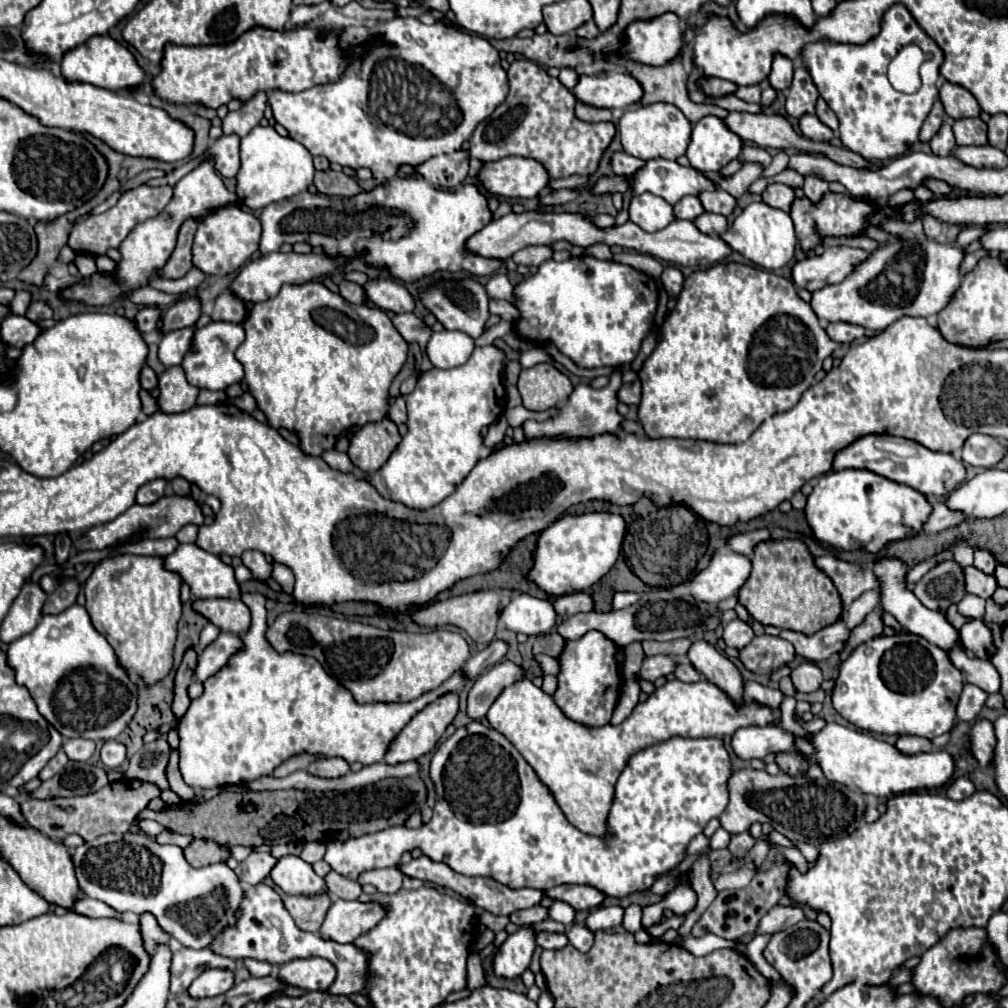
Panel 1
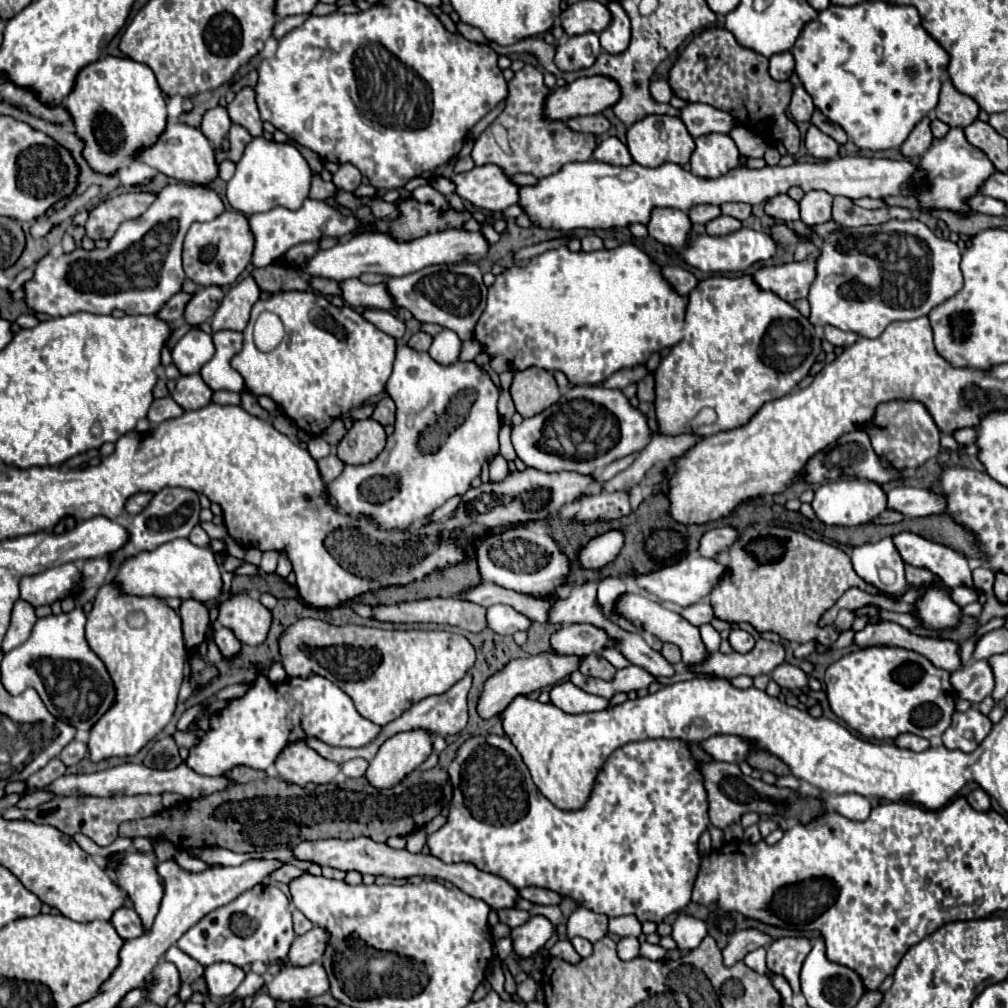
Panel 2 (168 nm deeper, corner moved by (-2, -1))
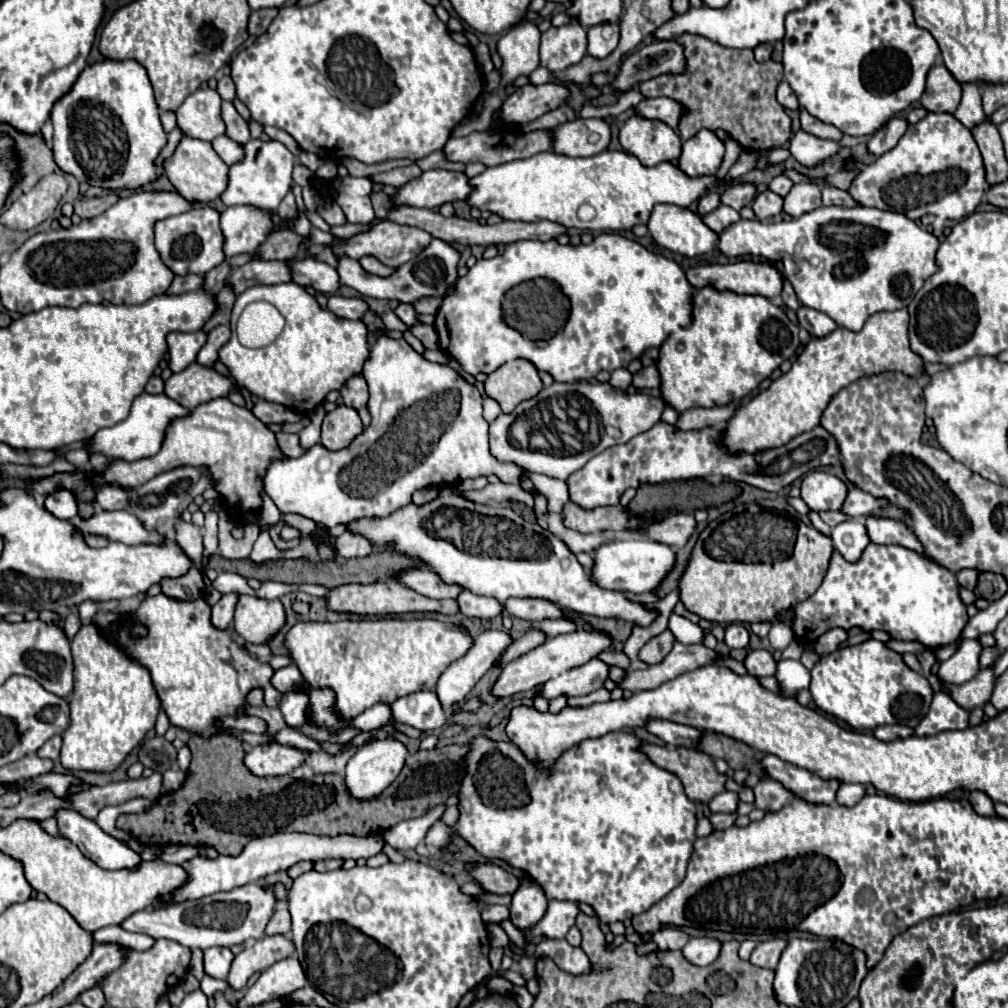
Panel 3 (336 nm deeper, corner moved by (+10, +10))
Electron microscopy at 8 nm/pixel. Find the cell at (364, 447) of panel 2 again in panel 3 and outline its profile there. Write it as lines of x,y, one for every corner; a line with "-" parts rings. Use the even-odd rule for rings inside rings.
339,404
335,410
325,414
321,426
321,444
329,450
347,448
347,444
363,430
357,410

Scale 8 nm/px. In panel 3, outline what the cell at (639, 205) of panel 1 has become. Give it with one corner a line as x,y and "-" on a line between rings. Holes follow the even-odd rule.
657,204
647,228
659,246
687,258
707,254
719,244
717,232
705,226
703,218
689,208

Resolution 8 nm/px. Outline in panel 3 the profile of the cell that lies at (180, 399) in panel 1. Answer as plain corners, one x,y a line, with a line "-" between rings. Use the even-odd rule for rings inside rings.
197,362
165,382
165,394
189,410
215,398
227,398
231,392
239,392
233,378

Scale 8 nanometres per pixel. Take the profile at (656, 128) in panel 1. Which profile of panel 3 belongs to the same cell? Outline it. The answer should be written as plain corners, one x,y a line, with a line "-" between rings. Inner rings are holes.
631,116
621,126
619,142
629,154
637,156
643,166
677,162
681,156
679,134
659,120
639,120
639,116

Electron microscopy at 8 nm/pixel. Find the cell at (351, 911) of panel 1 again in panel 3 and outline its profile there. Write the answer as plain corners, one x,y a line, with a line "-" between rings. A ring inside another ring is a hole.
265,936
235,956
229,976
227,976
227,984
231,990
243,990
247,980
255,972
261,972
261,970
269,968
271,964
275,964
287,956
293,956
293,954
295,954
295,948
289,938

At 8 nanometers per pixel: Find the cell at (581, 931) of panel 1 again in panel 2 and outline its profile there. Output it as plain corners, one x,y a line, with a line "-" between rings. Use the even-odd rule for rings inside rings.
573,937
573,939
571,939
571,943
573,943
575,951
577,951
581,957
591,955
591,951
593,951
593,945
591,945
587,939
583,939
583,937

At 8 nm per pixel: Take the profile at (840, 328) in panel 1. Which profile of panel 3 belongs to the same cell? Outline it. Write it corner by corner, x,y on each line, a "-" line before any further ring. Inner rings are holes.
807,306
797,308
797,320
811,336
827,336
829,332
837,328
837,324
827,314
807,308

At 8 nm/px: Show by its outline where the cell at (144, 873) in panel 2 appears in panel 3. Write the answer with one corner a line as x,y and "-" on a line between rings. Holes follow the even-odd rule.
59,808
55,812
57,828
63,838
73,842
87,858
101,868
135,868
141,862
139,854
127,848
121,840
105,834
93,820
85,818
77,810

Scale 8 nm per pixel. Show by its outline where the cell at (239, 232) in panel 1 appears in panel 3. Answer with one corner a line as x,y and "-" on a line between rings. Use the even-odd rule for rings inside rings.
209,206
191,208
189,212
157,220
153,226
155,248
163,264
179,276
185,274
207,274
211,268
219,266
225,260
223,254
223,234
219,232
219,212

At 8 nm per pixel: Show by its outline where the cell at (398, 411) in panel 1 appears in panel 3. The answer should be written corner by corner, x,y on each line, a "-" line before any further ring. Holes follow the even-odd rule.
361,374
351,376
343,384
343,388
339,392
341,392
341,398
343,398
343,404
345,406
351,406
351,408
359,410
359,408
363,408
367,404
369,392
367,392
367,384
365,384
365,380
363,380

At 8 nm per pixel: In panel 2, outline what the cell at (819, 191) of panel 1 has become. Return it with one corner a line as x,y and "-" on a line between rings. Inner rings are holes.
809,191
799,201
801,207
801,221
805,225
825,223
831,219
831,201
833,197
827,191

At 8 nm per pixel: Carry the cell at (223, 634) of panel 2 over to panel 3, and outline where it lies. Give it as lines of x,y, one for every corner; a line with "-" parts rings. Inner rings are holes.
229,592
221,596
221,600
213,606
213,616
211,616
211,622
215,624
215,628
225,630
233,622
233,612
235,612
237,602
239,602
237,592

